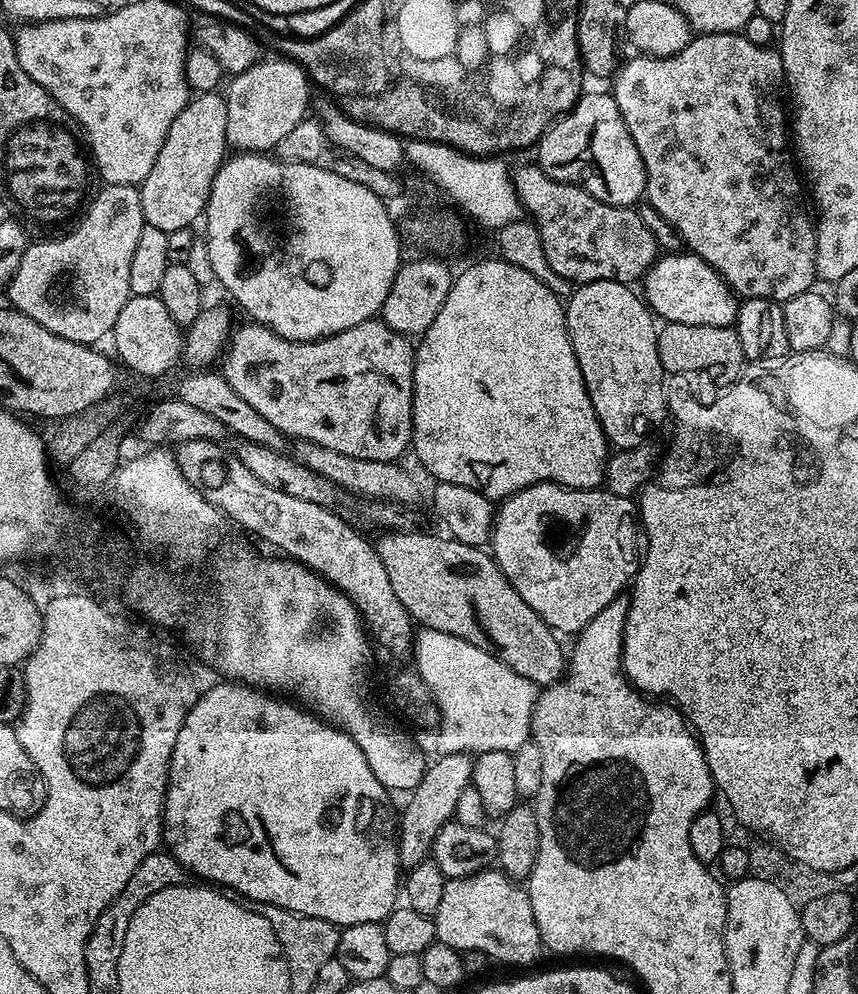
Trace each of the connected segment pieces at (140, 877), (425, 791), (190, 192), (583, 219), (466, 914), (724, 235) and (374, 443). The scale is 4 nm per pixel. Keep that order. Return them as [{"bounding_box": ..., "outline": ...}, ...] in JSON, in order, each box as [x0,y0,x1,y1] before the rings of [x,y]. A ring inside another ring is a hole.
[{"bounding_box":[86,850,186,970],"outline":[[[157,850],[146,858],[142,858],[138,870],[134,870],[134,874],[122,890],[122,894],[110,906],[106,906],[106,910],[98,918],[86,946],[86,966],[94,968],[94,946],[96,946],[96,970],[104,966],[104,964],[98,964],[98,960],[119,958],[122,954],[122,942],[126,942],[126,926],[130,926],[130,918],[134,918],[134,910],[138,910],[138,906],[142,906],[142,902],[146,902],[146,898],[150,898],[150,894],[158,894],[158,890],[178,886],[185,883],[185,880],[186,870],[172,857],[171,852]]]},{"bounding_box":[398,752,474,870],"outline":[[[444,752],[429,763],[422,774],[422,782],[413,788],[407,797],[408,805],[398,816],[398,843],[400,846],[400,866],[407,870],[418,866],[418,862],[429,859],[434,838],[442,826],[448,824],[456,815],[458,798],[462,790],[472,783],[474,760],[467,752]]]},{"bounding_box":[139,91,228,233],"outline":[[[219,91],[193,95],[189,99],[188,105],[182,110],[182,114],[178,114],[178,118],[174,118],[174,122],[166,134],[166,142],[154,162],[154,170],[150,170],[150,174],[146,174],[143,184],[139,185],[145,225],[166,233],[192,228],[195,220],[197,219],[197,223],[205,215],[212,183],[220,165],[224,163],[228,151],[225,97]]]},{"bounding_box":[510,162,658,286],"outline":[[[535,162],[520,164],[516,169],[513,167],[510,173],[513,190],[520,200],[520,205],[540,235],[546,262],[549,263],[550,270],[554,270],[562,279],[576,286],[599,280],[617,280],[619,284],[631,285],[632,280],[639,281],[658,258],[654,234],[646,228],[635,207],[619,208],[594,198],[579,184],[552,180]]]},{"bounding_box":[435,870,542,964],"outline":[[[485,870],[483,872],[476,872],[472,876],[462,876],[457,880],[445,879],[444,889],[442,890],[442,903],[439,904],[438,910],[435,914],[436,922],[436,938],[437,941],[451,948],[457,948],[460,953],[464,953],[468,950],[482,950],[491,957],[493,961],[498,962],[501,960],[504,964],[528,964],[535,958],[539,952],[542,952],[542,945],[540,942],[540,935],[538,934],[538,926],[534,922],[534,910],[530,906],[530,898],[527,891],[517,881],[514,881],[501,870]]]},{"bounding_box":[610,32,818,302],"outline":[[[710,32],[697,35],[688,43],[686,50],[673,56],[636,54],[633,57],[633,60],[628,60],[625,64],[623,61],[617,67],[611,81],[613,84],[612,88],[610,87],[610,95],[616,99],[620,117],[624,119],[626,130],[630,130],[630,138],[634,138],[634,146],[638,146],[638,154],[642,154],[642,162],[648,175],[644,183],[647,203],[680,235],[683,247],[691,255],[706,261],[732,287],[737,297],[783,302],[809,291],[815,285],[812,283],[817,283],[818,280],[816,226],[813,217],[808,217],[808,208],[804,205],[806,188],[790,147],[790,120],[787,115],[784,117],[786,81],[779,51],[772,46],[754,46],[754,42],[750,42],[739,32]]]},{"bounding_box":[222,318,416,462],"outline":[[[379,318],[363,320],[358,322],[358,326],[350,326],[350,330],[342,330],[324,340],[307,342],[282,338],[277,332],[267,328],[265,324],[247,323],[241,328],[239,325],[228,341],[228,347],[222,357],[222,365],[224,364],[222,375],[234,390],[234,394],[238,394],[238,398],[242,398],[243,401],[250,402],[250,406],[254,406],[254,410],[258,410],[258,414],[262,414],[262,418],[266,418],[266,422],[270,422],[270,426],[274,426],[281,434],[292,440],[312,442],[318,446],[324,446],[326,450],[337,451],[338,454],[348,454],[350,458],[366,458],[374,462],[386,462],[387,460],[396,462],[401,459],[399,456],[404,451],[406,453],[409,451],[412,442],[412,374],[416,361],[414,344],[409,337],[390,330],[390,326],[386,326]]]}]

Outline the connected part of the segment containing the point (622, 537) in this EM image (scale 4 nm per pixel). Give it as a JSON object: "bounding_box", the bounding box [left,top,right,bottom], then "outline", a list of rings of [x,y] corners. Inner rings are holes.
{"bounding_box":[490,484,642,634],"outline":[[[535,484],[509,496],[495,509],[490,555],[502,570],[504,577],[510,582],[510,586],[514,586],[514,590],[518,590],[518,594],[522,594],[522,602],[526,602],[526,606],[530,606],[530,610],[534,610],[534,614],[541,616],[557,633],[572,632],[571,634],[578,634],[588,625],[590,618],[594,618],[594,614],[598,614],[598,610],[606,610],[606,606],[610,606],[612,599],[621,595],[629,587],[630,581],[636,575],[636,569],[639,568],[642,559],[641,545],[636,545],[636,532],[638,536],[637,512],[638,504],[635,499],[619,496],[603,487],[563,488],[560,484]],[[556,531],[560,531],[560,537],[557,540],[552,537]]]}

